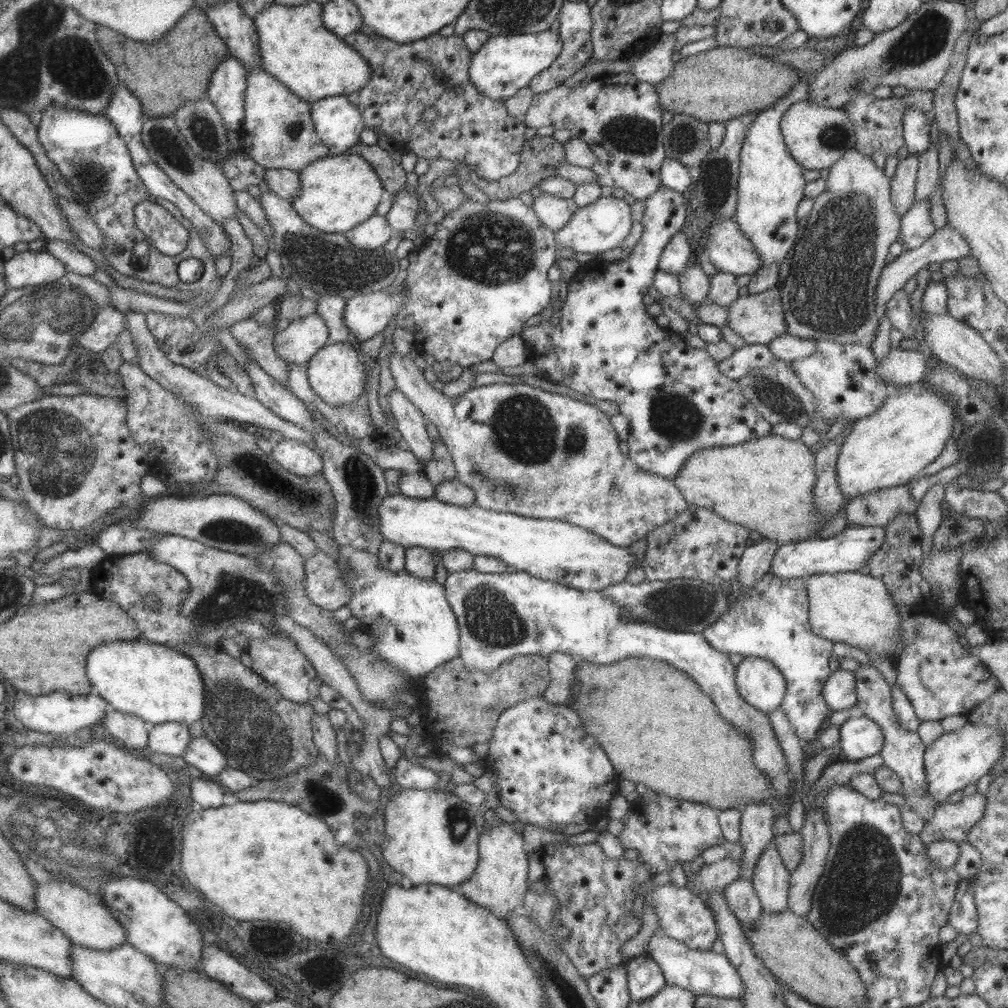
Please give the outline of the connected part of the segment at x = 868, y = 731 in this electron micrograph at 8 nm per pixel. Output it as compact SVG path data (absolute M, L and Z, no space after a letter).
M860 713L845 719L838 734L838 744L846 761L859 761L878 754L883 744L883 735L877 724Z

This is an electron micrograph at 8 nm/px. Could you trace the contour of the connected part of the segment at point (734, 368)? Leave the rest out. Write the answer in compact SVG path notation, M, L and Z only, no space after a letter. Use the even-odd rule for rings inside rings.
M745 344L734 350L731 356L716 362L716 367L727 378L736 380L740 376L749 374L751 370L772 365L779 361L770 352L766 345Z

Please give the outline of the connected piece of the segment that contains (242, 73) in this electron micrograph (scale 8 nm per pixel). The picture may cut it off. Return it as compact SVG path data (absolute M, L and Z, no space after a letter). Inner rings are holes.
M229 54L215 66L206 86L209 99L227 129L240 132L244 118L244 90L247 71L242 64Z

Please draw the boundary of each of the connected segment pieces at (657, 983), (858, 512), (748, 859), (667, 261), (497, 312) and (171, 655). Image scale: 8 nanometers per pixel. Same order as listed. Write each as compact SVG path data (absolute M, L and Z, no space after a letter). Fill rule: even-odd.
M647 954L631 957L625 965L628 994L631 1001L639 1002L655 996L666 986L661 969Z
M905 485L870 490L863 496L849 499L845 506L846 527L883 527L897 514L913 514L918 506Z
M754 802L739 811L740 843L744 850L739 878L750 882L756 860L774 836L772 828L777 810L771 802Z
M683 231L674 232L662 248L659 255L658 268L676 274L687 264L692 263L693 244Z
M518 197L494 200L487 203L479 203L471 199L465 199L458 204L455 210L445 213L441 222L436 224L436 230L433 235L425 239L424 242L408 256L408 266L406 268L406 277L403 284L407 287L405 290L402 307L398 313L394 314L394 323L405 330L409 330L414 336L415 344L420 350L433 356L435 361L450 360L462 367L470 367L472 364L490 360L494 348L503 342L506 338L519 335L521 326L527 318L540 314L543 309L548 308L551 302L551 282L547 279L547 270L551 268L557 255L557 246L554 239L554 231L543 226L531 207L519 201Z
M142 638L105 641L87 653L85 676L87 676L94 693L108 702L109 709L128 715L137 715L150 725L178 722L189 726L200 719L204 709L203 682L201 682L200 672L193 660L185 655L179 647L168 647Z

